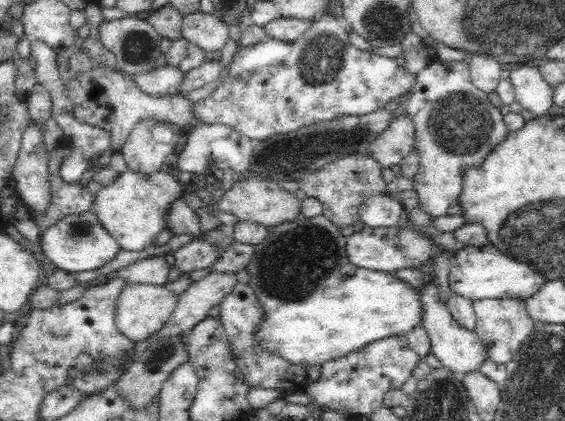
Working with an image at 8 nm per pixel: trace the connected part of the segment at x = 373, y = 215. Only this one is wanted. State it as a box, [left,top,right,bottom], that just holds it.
[359,193,404,228]

